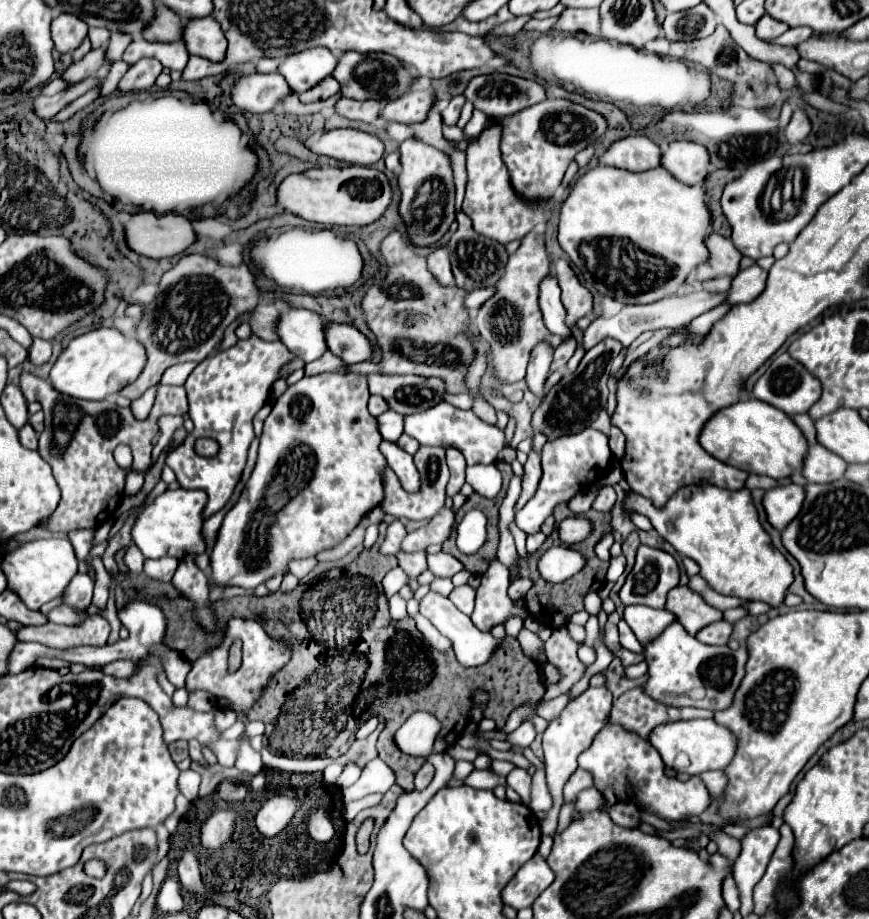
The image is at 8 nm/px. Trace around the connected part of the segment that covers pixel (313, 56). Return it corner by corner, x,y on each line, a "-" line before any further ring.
308,48
308,52
298,52
288,56
278,72
286,78
290,88
300,94
314,88
324,78
332,76
338,66
340,56
328,48

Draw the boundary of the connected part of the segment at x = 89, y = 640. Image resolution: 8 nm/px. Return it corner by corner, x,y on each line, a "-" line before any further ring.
90,614
80,624
58,626
46,622
42,626
26,626
16,632
22,642
40,642
48,648
72,646
104,646
110,636
110,624
102,614

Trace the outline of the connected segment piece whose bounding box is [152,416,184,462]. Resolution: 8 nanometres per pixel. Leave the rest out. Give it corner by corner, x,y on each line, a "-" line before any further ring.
168,416
168,418
162,418
162,420
160,420
160,438
158,438
158,442
156,442
154,450
152,450
152,462
156,462
158,454
170,444
172,434
174,434
182,424
184,424
184,420
178,418
178,416

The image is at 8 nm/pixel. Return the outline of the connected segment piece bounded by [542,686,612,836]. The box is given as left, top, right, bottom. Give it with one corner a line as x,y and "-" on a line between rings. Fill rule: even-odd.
606,686
600,688
588,688
586,692
582,692
578,698
574,698
564,712
560,714
558,720
552,720
550,726
544,732
542,744
544,744
544,762
546,762
546,780
552,792
552,798
556,800
556,804
552,806
552,810
548,812
546,820
542,822
542,832
544,834
554,834
556,832
556,822
558,822
558,810
562,806
562,788
566,784
566,780
570,778
570,774
578,768
576,758
590,748
590,744
594,742
596,734
608,724
608,716
610,716
610,708
612,708
612,692

